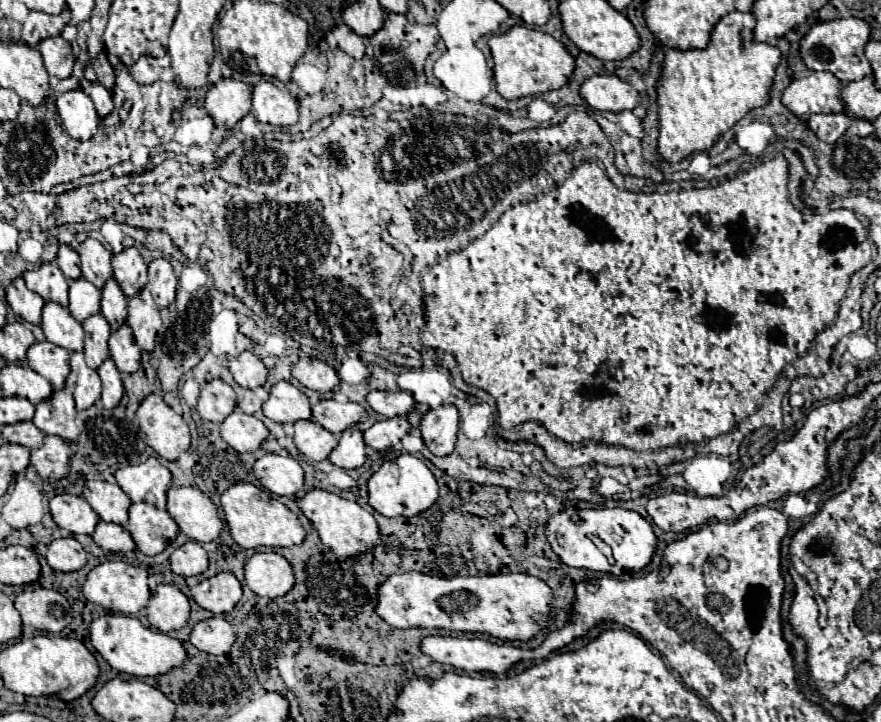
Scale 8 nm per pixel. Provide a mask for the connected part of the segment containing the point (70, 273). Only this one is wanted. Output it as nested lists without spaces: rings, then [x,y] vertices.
[[[60,245],[56,263],[58,263],[60,271],[62,271],[68,279],[78,279],[78,277],[82,277],[82,271],[80,271],[80,257],[78,257],[78,253],[76,253],[72,247]]]

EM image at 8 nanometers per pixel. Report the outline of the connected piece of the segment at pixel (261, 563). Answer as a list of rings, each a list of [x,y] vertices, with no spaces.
[[[274,551],[252,555],[246,561],[244,573],[246,573],[248,587],[256,595],[270,597],[270,599],[286,595],[296,583],[290,563]]]

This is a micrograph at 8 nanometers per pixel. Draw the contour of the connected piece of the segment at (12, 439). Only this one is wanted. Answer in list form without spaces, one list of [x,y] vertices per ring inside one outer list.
[[[22,421],[22,423],[14,423],[14,425],[4,425],[2,437],[8,443],[18,443],[28,449],[38,449],[46,435],[38,427],[34,427],[32,421]]]

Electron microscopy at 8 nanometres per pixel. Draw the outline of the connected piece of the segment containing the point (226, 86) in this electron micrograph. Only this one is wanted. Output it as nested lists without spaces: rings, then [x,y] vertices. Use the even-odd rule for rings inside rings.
[[[222,79],[210,87],[204,105],[216,127],[232,129],[250,113],[252,87],[236,79]]]

